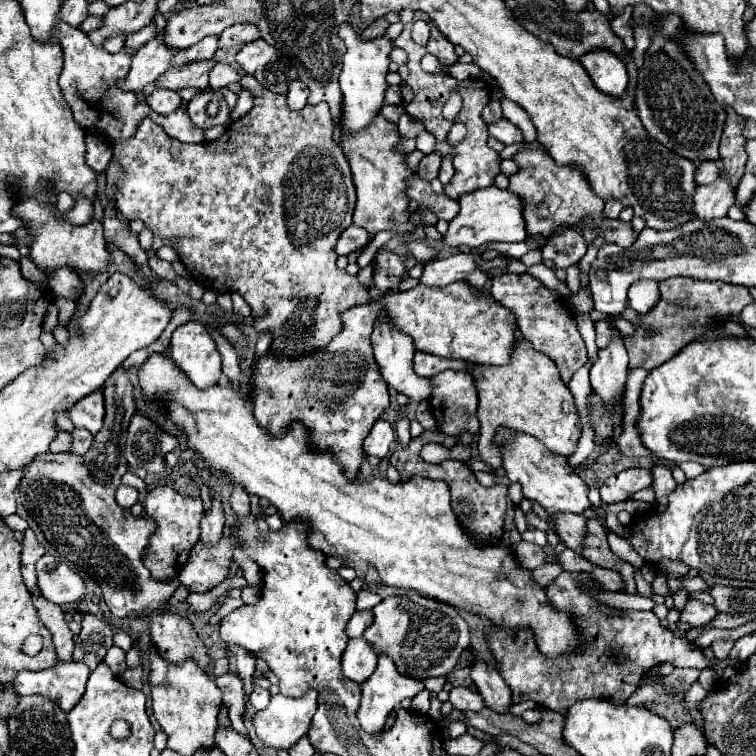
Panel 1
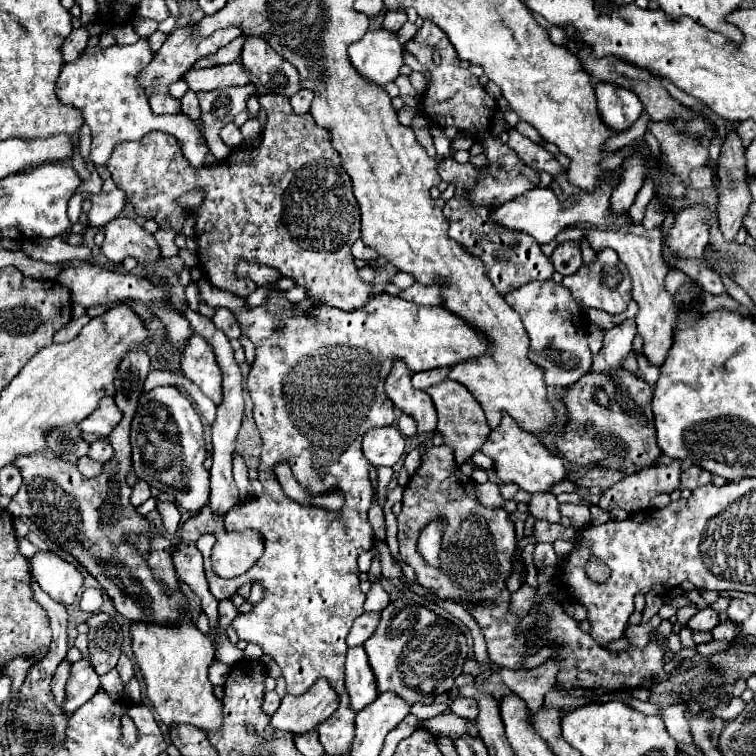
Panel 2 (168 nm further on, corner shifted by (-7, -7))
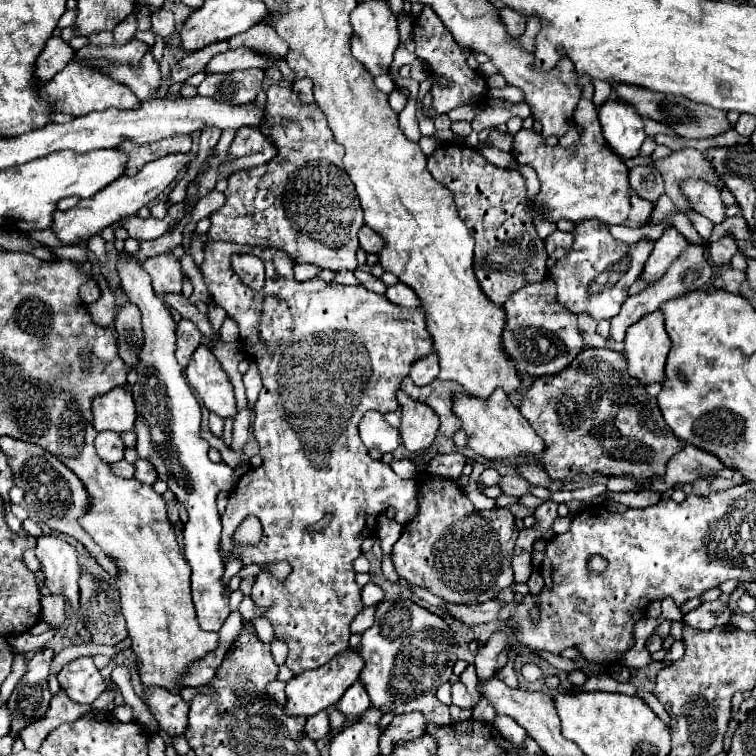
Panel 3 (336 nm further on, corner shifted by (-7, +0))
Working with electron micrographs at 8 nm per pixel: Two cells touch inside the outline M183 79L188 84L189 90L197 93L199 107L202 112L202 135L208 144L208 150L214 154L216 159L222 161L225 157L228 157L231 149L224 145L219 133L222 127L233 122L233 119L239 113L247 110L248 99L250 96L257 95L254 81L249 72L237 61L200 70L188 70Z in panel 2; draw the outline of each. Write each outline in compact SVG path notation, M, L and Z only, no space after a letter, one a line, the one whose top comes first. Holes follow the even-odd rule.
M237 61L200 70L188 70L183 79L189 90L197 94L200 91L244 86L253 81L249 72Z
M254 81L244 86L198 92L197 98L202 112L201 122L203 122L202 135L208 144L208 150L219 161L228 157L231 152L231 149L226 147L219 137L222 127L233 122L239 113L247 110L247 101L253 95L257 95Z

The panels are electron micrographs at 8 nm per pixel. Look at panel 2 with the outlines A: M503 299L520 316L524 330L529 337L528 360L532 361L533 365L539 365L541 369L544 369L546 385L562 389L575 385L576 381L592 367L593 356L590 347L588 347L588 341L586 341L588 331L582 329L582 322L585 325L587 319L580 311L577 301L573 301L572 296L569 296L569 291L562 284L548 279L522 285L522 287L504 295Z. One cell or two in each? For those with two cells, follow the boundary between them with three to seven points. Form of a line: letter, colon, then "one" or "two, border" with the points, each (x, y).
A: one

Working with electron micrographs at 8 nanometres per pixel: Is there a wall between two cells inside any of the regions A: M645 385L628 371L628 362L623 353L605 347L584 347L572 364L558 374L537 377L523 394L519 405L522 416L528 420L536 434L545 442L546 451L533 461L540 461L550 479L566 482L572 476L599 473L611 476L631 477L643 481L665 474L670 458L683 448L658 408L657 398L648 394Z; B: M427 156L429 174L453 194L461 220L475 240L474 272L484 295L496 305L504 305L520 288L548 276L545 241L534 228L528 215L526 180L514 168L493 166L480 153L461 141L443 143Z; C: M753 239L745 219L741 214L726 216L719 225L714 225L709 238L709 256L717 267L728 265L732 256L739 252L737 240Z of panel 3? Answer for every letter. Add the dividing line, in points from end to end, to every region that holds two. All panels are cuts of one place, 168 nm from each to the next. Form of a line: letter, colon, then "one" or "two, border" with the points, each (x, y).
A: one
B: one
C: two, border (737, 239), (728, 231), (717, 240), (709, 243)

